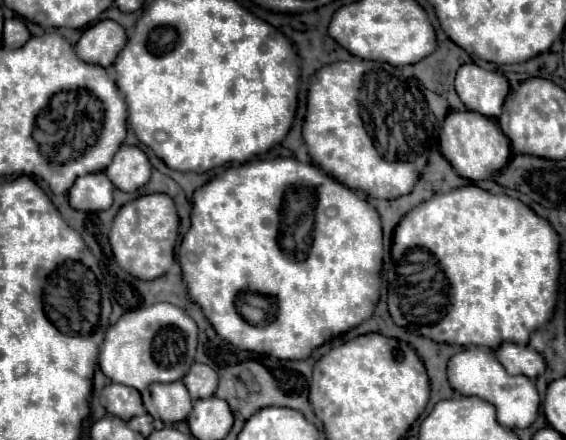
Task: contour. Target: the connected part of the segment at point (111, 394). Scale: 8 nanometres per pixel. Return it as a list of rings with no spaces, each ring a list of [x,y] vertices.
[[[110,383],[104,387],[104,391],[100,395],[100,403],[104,405],[104,409],[110,415],[116,415],[124,421],[146,413],[140,393],[134,387],[126,387],[126,385],[118,385],[118,383]]]

